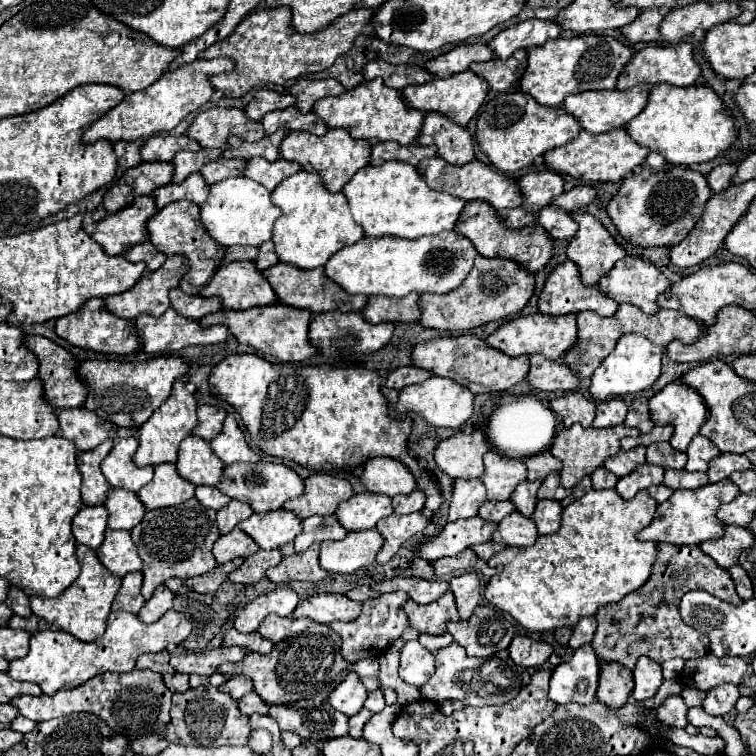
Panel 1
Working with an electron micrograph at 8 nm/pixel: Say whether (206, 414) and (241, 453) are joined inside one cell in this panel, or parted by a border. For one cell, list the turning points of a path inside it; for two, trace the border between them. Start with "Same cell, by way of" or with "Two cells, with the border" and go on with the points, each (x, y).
Two cells, with the border (209, 442), (211, 442), (215, 437), (217, 437), (217, 435), (219, 435), (219, 433), (221, 433), (226, 414)

